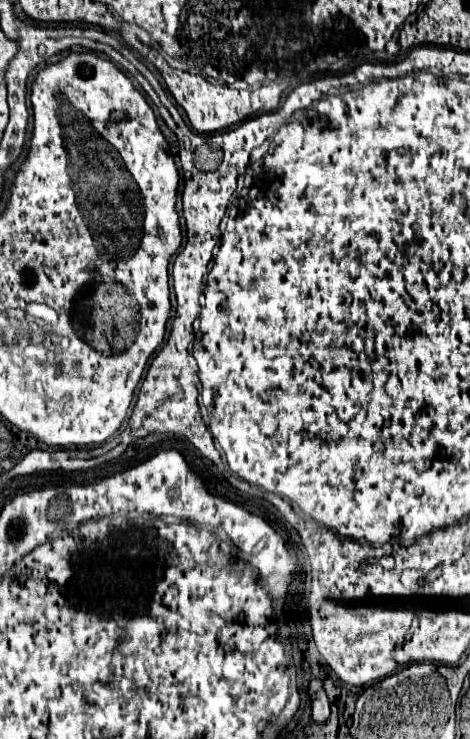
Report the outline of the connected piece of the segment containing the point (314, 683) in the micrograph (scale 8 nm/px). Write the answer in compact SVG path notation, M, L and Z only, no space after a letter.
M313 677L309 683L309 697L311 697L311 709L313 709L313 719L317 723L327 721L329 717L329 699L323 689L323 681L319 677Z

